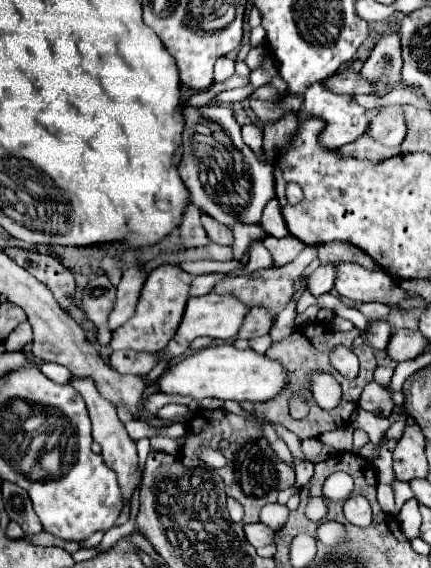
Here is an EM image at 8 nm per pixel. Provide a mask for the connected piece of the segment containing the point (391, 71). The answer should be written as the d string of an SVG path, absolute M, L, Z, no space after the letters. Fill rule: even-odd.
M392 33L390 37L382 37L370 57L366 59L362 67L364 79L378 85L376 97L382 97L398 87L402 87L402 47L400 47L400 35Z

